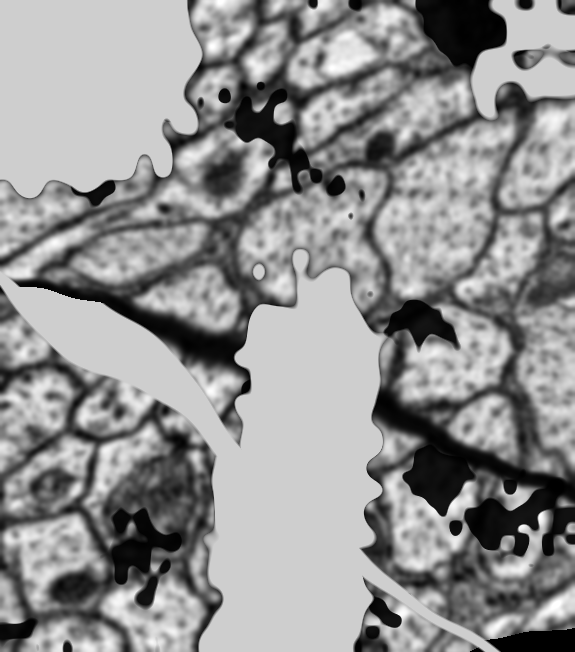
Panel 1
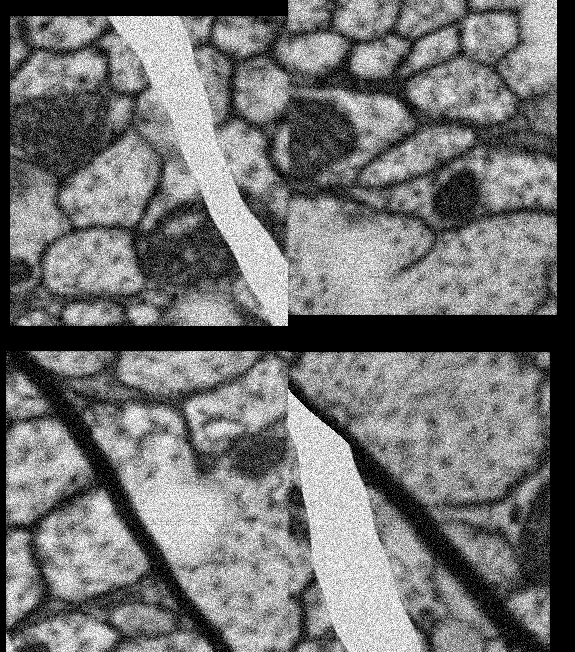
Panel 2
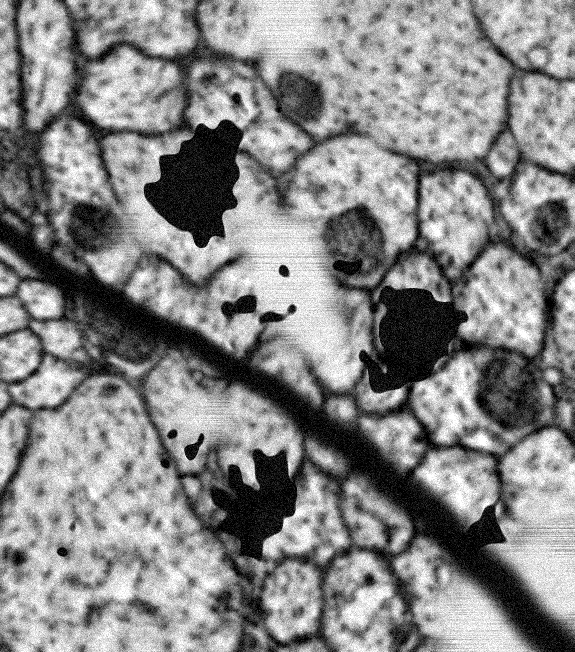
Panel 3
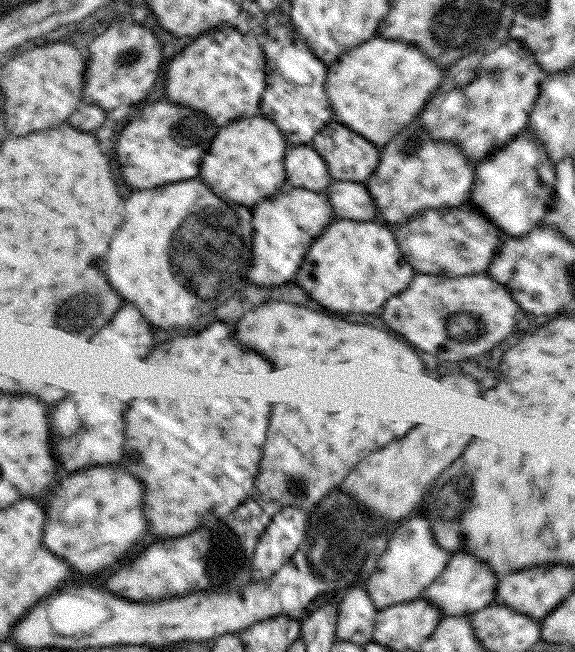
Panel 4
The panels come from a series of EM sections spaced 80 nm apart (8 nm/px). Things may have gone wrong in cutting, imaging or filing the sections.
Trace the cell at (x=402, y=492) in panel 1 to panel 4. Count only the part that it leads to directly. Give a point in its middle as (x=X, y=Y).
(x=224, y=74)

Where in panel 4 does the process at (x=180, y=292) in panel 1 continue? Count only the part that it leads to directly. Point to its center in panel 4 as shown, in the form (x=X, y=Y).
(x=418, y=313)

